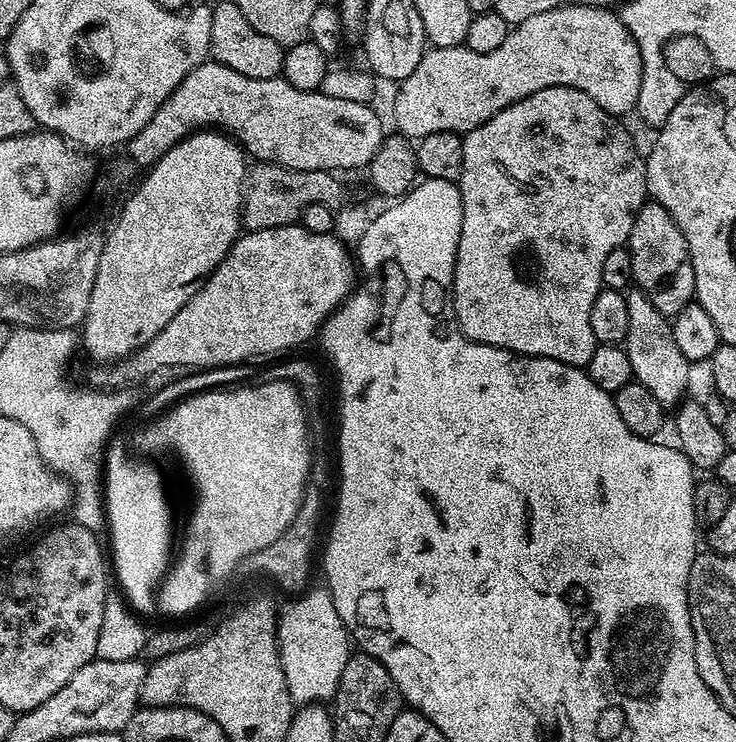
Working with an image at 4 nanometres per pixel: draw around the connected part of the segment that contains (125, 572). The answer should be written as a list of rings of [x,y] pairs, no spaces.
[[[119,436],[113,437],[105,449],[105,463],[102,472],[102,494],[105,498],[106,533],[110,536],[110,566],[121,588],[119,591],[130,608],[137,615],[146,616],[155,611],[155,593],[171,567],[174,540],[172,544],[172,512],[164,488],[164,480],[158,469],[148,462],[134,462]]]

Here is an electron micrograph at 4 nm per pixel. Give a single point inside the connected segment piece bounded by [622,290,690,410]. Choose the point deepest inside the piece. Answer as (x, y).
(656, 362)

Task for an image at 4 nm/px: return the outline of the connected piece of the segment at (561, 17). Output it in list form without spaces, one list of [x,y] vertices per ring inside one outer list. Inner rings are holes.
[[[569,2],[561,8],[534,14],[534,18],[526,18],[521,24],[515,25],[509,31],[506,42],[502,42],[498,50],[490,50],[490,54],[478,54],[466,46],[429,47],[422,62],[414,66],[414,74],[399,81],[397,88],[400,89],[392,104],[392,116],[396,119],[395,131],[409,138],[439,132],[466,134],[482,122],[494,118],[494,114],[506,110],[506,106],[557,84],[582,90],[582,94],[590,94],[590,98],[594,98],[594,102],[598,102],[604,112],[624,118],[628,111],[632,112],[637,107],[643,78],[642,54],[638,50],[638,42],[630,30],[626,30],[619,15],[612,8],[595,8],[582,6],[579,2]]]

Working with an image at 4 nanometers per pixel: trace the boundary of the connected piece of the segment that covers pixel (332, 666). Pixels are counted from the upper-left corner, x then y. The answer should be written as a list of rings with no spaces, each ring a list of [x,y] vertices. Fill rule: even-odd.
[[[322,588],[313,590],[303,593],[293,599],[296,601],[290,606],[282,608],[277,621],[280,661],[286,674],[287,688],[291,692],[293,701],[298,704],[321,703],[333,699],[342,671],[346,668],[346,662],[352,653],[351,635],[334,607],[332,596]]]

